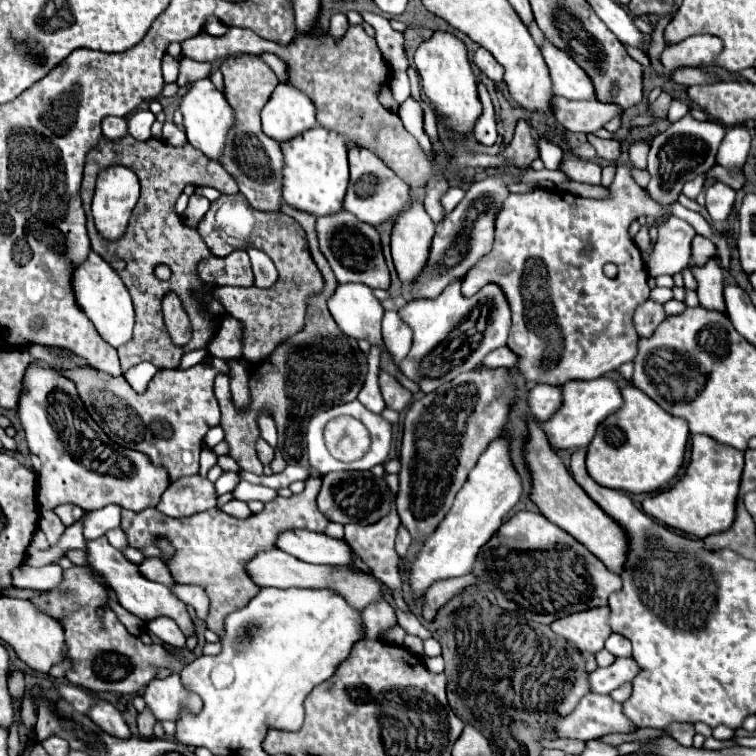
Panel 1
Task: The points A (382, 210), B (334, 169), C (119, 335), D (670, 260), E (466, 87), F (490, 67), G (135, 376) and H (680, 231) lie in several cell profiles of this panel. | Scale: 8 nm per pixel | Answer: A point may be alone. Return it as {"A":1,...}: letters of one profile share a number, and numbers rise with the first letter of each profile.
{"A":1,"B":2,"C":3,"D":4,"E":5,"F":6,"G":7,"H":4}

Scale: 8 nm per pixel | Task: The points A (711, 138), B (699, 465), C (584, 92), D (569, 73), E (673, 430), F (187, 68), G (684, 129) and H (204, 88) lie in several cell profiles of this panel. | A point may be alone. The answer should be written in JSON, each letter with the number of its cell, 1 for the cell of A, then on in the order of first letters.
{"A":1,"B":2,"C":3,"D":3,"E":4,"F":5,"G":1,"H":6}

